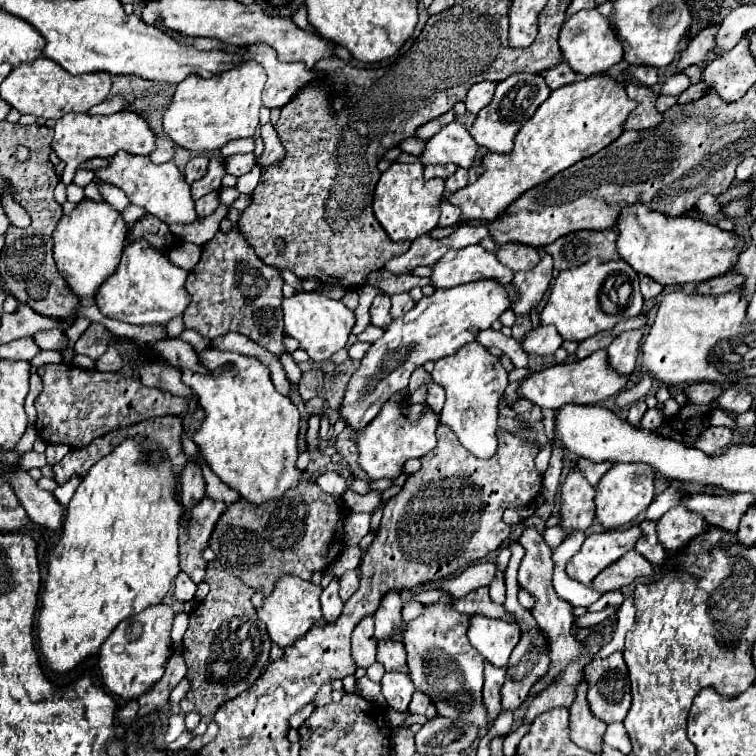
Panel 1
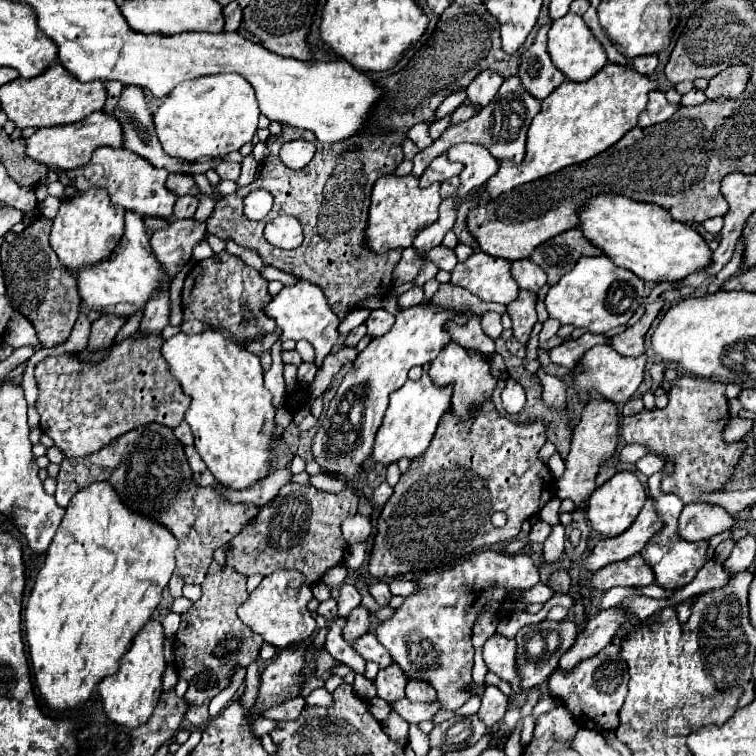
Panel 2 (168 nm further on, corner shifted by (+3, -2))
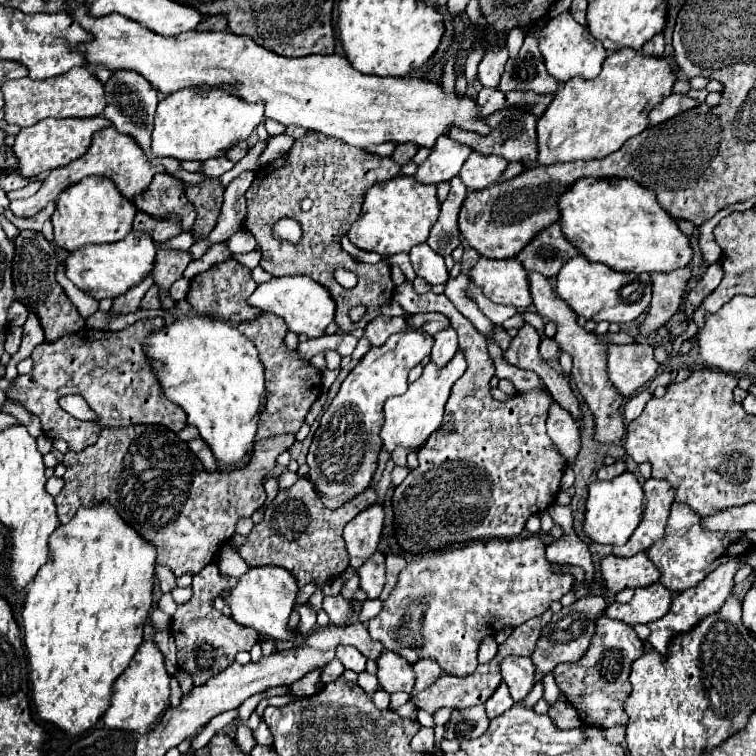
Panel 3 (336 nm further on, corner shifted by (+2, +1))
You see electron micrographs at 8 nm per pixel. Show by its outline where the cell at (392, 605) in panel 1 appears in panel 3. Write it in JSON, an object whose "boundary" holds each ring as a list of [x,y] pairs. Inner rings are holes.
{"boundary":[[[376,551],[360,569],[358,569],[358,577],[360,577],[360,589],[364,589],[368,599],[376,599],[380,597],[384,583],[386,583],[386,569],[384,569],[384,555],[380,551]]]}

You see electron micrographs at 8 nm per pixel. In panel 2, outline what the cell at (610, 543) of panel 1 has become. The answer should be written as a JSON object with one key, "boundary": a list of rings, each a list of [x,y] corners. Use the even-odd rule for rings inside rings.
{"boundary":[[[647,496],[647,502],[643,506],[643,512],[639,514],[639,518],[635,520],[635,524],[623,532],[617,538],[605,538],[599,540],[597,546],[593,548],[591,556],[585,560],[585,566],[595,572],[611,562],[619,562],[619,560],[627,560],[635,554],[639,554],[643,550],[643,546],[663,528],[655,508],[653,508],[653,498]]]}

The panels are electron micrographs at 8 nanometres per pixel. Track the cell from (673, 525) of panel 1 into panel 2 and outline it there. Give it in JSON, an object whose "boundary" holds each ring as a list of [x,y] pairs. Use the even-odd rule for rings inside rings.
{"boundary":[[[699,502],[685,506],[679,516],[679,536],[697,542],[697,540],[709,540],[715,534],[727,532],[735,526],[737,518],[731,516],[723,506]]]}

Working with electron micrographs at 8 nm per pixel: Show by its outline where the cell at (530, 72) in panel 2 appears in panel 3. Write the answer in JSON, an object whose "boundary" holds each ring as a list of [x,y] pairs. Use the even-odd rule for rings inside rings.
{"boundary":[[[548,19],[536,31],[528,33],[516,59],[508,59],[500,79],[500,91],[534,91],[544,95],[558,89],[558,81],[548,73],[538,47],[538,37],[546,23]]]}

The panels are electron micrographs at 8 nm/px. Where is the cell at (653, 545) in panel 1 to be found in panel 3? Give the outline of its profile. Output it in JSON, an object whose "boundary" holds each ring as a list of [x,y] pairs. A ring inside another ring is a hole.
{"boundary":[[[674,503],[670,517],[668,517],[666,533],[660,541],[656,541],[648,549],[648,557],[662,573],[660,583],[672,593],[682,593],[690,587],[696,587],[710,571],[726,563],[730,557],[746,553],[750,545],[752,543],[742,533],[706,531],[704,527],[700,527],[700,517],[694,511],[680,511],[680,505]],[[738,543],[740,543],[740,549],[734,549],[738,547]]]}

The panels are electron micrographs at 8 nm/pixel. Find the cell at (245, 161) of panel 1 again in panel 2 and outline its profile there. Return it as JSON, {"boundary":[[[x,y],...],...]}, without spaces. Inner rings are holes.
{"boundary":[[[221,162],[215,170],[221,176],[221,180],[233,180],[235,182],[239,178],[241,164],[237,164],[237,162]]]}

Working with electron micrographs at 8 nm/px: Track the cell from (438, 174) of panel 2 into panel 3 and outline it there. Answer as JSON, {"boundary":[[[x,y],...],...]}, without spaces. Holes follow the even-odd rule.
{"boundary":[[[448,135],[438,137],[430,157],[424,163],[420,163],[416,179],[424,185],[450,181],[452,177],[456,177],[460,173],[460,169],[470,153],[472,153],[472,149],[468,145],[460,145],[460,143],[452,141]]]}

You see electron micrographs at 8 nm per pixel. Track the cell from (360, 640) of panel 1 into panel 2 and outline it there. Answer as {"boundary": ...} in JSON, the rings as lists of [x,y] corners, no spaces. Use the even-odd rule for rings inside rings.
{"boundary":[[[363,606],[353,608],[353,612],[349,612],[349,616],[347,616],[347,624],[343,628],[343,638],[349,644],[353,644],[353,640],[363,636],[367,630],[369,630],[369,610]]]}

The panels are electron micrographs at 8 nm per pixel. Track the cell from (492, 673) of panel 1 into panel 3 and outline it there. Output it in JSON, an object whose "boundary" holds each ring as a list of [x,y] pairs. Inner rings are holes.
{"boundary":[[[502,681],[498,685],[498,689],[494,691],[494,695],[486,701],[486,713],[490,719],[494,719],[494,717],[502,715],[504,711],[508,711],[512,705],[514,705],[514,699],[508,693],[508,685]]]}

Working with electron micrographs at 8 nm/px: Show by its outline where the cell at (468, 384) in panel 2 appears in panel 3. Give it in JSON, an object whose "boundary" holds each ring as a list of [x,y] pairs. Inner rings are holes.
{"boundary":[[[452,327],[434,335],[434,347],[432,347],[430,357],[438,369],[446,367],[450,363],[450,359],[454,359],[456,351],[458,351],[458,337]]]}

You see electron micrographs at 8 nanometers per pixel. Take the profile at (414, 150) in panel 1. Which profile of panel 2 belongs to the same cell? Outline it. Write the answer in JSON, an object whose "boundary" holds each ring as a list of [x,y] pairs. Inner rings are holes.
{"boundary":[[[447,114],[444,118],[432,123],[429,127],[429,134],[433,141],[435,141],[449,126],[451,114]]]}

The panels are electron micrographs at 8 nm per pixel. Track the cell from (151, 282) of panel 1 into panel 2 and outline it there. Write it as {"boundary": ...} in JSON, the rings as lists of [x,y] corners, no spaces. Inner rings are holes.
{"boundary":[[[135,212],[125,214],[125,234],[117,248],[111,252],[111,256],[77,272],[77,288],[83,304],[91,310],[101,310],[119,316],[131,316],[137,310],[145,308],[153,290],[163,286],[165,282],[167,276],[163,274],[161,264],[151,252],[149,230],[145,228],[143,218]]]}

